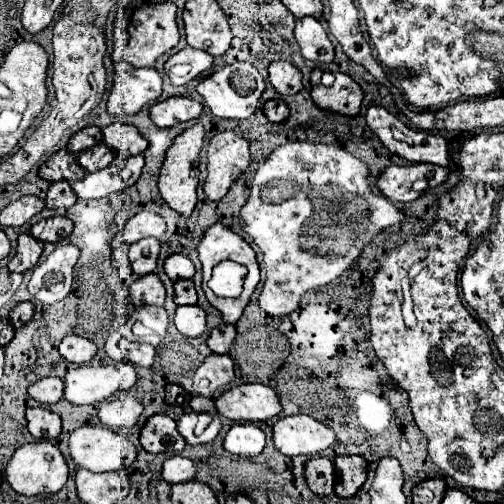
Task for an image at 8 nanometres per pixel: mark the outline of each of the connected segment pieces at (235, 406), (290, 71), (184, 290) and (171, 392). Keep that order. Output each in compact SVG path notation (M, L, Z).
M263 384L233 386L215 400L215 408L223 418L245 422L271 420L281 412L275 390Z
M283 60L271 62L267 72L269 72L269 82L279 94L297 94L303 90L301 72L291 62L283 62Z
M179 280L173 284L175 286L175 304L181 306L181 304L197 304L197 292L195 292L195 286L193 286L193 280Z
M167 384L165 386L165 402L175 406L175 404L179 404L177 396L185 396L185 390L181 386L177 386L177 384Z

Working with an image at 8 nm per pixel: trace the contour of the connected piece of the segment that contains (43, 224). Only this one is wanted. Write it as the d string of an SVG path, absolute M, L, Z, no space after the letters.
M55 216L55 218L45 218L31 228L31 236L35 236L41 242L61 242L71 234L71 220Z

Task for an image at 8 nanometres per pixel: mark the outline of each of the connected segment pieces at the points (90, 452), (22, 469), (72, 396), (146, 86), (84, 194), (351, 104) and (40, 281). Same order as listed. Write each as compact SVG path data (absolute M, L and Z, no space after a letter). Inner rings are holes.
M81 426L69 436L71 458L79 468L109 472L129 468L135 460L135 446L117 432L101 426Z
M33 442L33 444L19 446L5 470L5 476L7 476L7 482L11 484L11 488L23 496L55 494L65 486L67 474L69 474L67 462L63 458L63 454L59 452L59 448L51 442Z
M77 366L63 378L63 398L77 406L89 406L111 398L121 390L117 366Z
M115 62L115 84L107 100L111 114L137 114L147 102L159 100L159 96L161 76L155 68L133 68L127 62Z
M143 154L131 156L127 160L119 160L119 156L115 156L113 164L107 170L99 170L91 174L87 172L85 178L71 184L71 188L83 200L97 200L113 192L123 192L139 180L143 164L145 164Z
M315 68L311 72L311 98L323 108L343 116L357 116L363 102L363 90L359 84L343 72L335 72L335 82L331 86L321 84L321 70Z
M73 244L57 246L45 262L33 268L33 276L29 280L29 292L39 302L57 302L63 300L71 292L73 268L79 258L79 248Z

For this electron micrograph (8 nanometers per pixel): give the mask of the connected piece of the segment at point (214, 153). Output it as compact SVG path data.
M231 130L219 132L209 142L207 158L209 174L203 190L209 200L221 200L249 166L249 142Z

